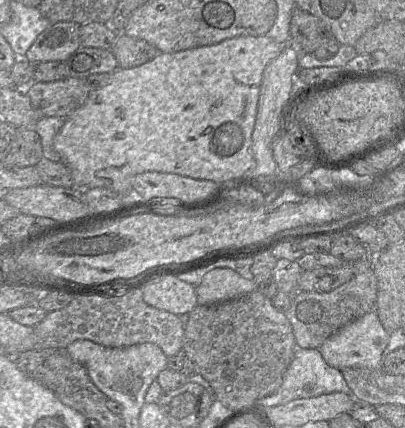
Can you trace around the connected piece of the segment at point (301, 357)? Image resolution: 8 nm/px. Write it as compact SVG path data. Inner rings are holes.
M296 348L294 358L287 368L280 387L258 402L266 408L286 404L295 399L309 398L332 392L350 393L342 371L331 367L323 359L318 349ZM308 385L313 385L310 389Z

